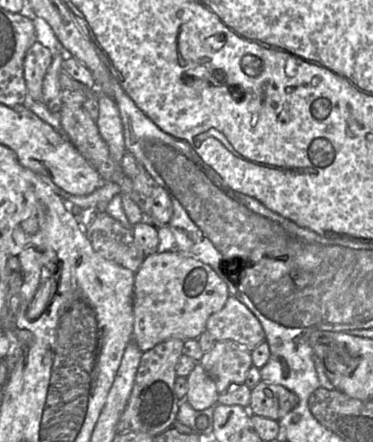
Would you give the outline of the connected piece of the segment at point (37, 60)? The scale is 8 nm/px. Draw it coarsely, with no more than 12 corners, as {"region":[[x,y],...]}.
{"region":[[39,41],[23,67],[28,101],[42,102],[52,51]]}

